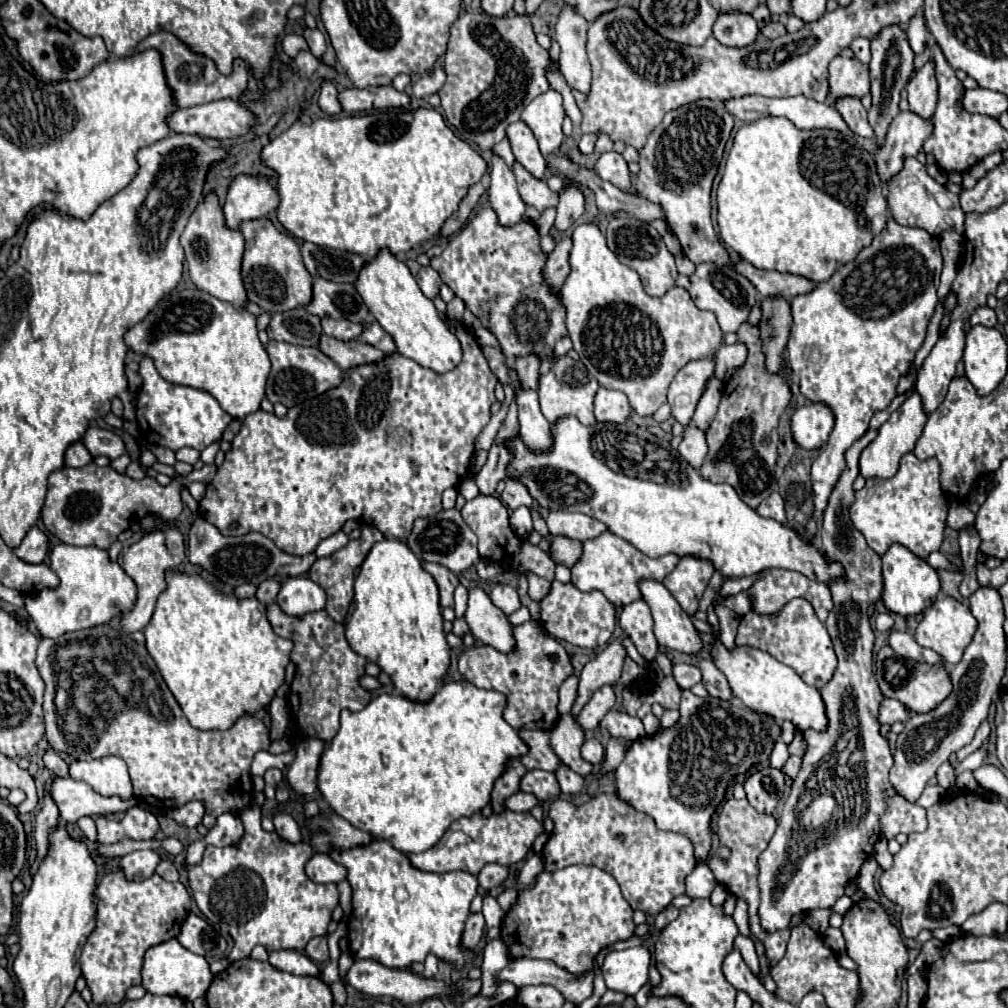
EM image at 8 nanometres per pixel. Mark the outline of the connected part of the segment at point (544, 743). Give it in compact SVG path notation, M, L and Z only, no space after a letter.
M523 729L523 731L519 731L519 735L529 745L529 753L525 757L521 757L521 761L527 769L543 769L543 771L555 773L555 769L559 769L559 765L563 765L559 761L559 757L555 757L555 753L551 753L549 731Z

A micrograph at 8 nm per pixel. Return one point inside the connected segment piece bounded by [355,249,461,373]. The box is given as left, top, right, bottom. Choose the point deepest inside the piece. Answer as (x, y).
(389, 291)

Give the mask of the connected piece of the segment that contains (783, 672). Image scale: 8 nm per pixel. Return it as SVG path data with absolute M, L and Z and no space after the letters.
M715 643L711 657L729 679L733 695L749 709L767 713L769 717L775 717L775 721L791 721L801 731L815 729L817 733L823 733L823 729L827 729L827 713L819 689L807 685L791 667L779 663L769 653L749 647L735 647L733 651L727 651L721 643Z

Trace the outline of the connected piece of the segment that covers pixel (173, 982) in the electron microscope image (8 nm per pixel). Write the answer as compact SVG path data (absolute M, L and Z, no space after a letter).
M177 939L163 941L163 943L145 951L141 977L143 977L141 985L147 993L177 995L187 1001L195 1001L199 997L203 997L211 985L211 979L213 979L213 975L209 971L209 963L201 955L195 955L189 949L185 949Z

